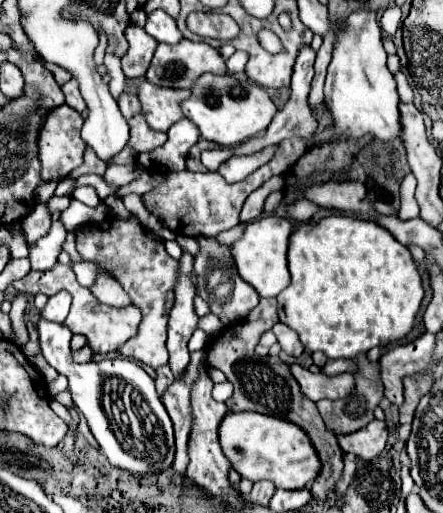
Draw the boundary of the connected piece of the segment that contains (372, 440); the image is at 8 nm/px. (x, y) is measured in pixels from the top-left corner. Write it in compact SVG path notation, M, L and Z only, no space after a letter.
M373 419L365 429L359 429L357 433L347 433L345 437L337 437L341 449L345 453L353 453L361 459L375 459L387 443L387 425L385 421Z

